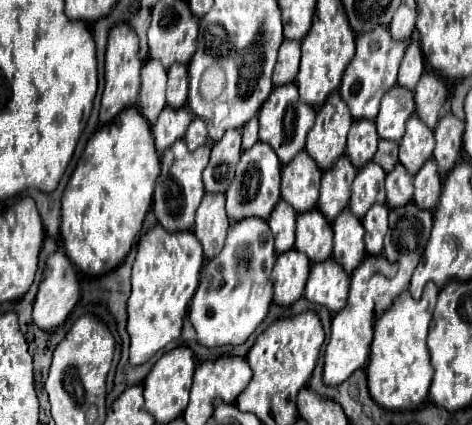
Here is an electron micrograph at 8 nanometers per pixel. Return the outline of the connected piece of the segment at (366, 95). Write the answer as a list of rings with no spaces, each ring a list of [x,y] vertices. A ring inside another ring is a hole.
[[[374,27],[372,31],[356,37],[356,55],[346,67],[340,83],[340,95],[344,103],[348,103],[354,119],[376,119],[382,95],[396,83],[396,73],[400,59],[404,57],[404,49],[404,41],[394,41],[388,33],[388,27]]]

